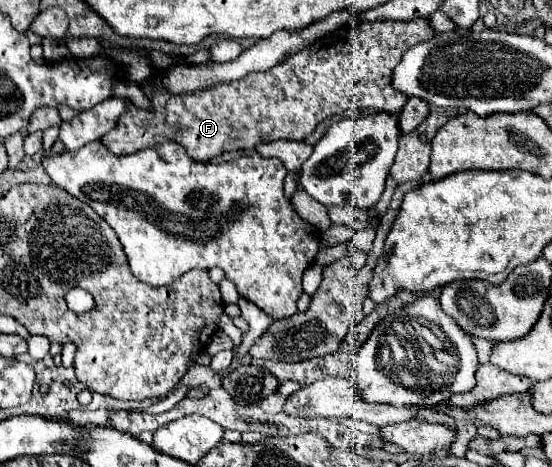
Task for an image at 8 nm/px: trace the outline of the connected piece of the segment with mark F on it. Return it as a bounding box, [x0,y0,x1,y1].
[101,19,435,161]

